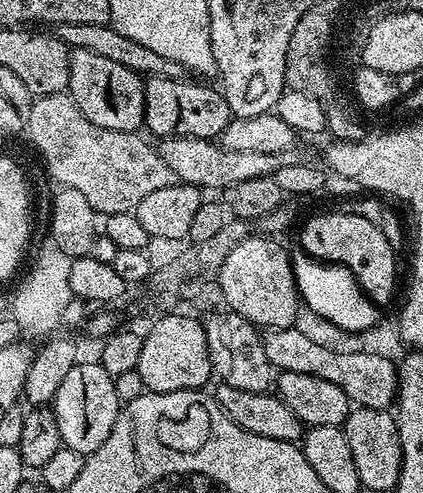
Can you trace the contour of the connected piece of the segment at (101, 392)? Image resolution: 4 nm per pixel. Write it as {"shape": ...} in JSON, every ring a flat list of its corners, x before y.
{"shape":[[97,360,79,361,72,372,64,376,64,384,60,384,60,392,56,392,52,409,60,428,62,444,89,456,96,452,96,448,100,448,100,444,104,444,104,440,108,440,118,419,120,403,116,396,114,379,108,372,104,372]]}

